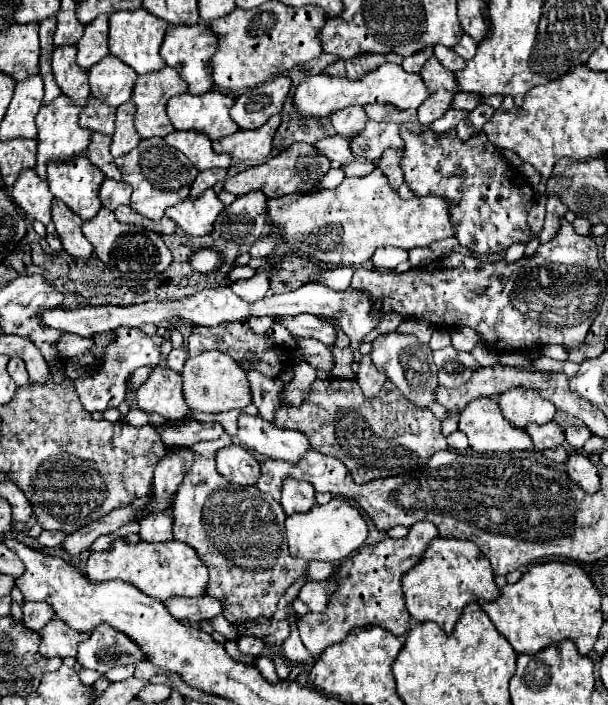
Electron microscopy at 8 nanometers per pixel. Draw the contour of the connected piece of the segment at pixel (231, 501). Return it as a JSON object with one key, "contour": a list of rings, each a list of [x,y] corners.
{"contour":[[[223,434],[219,440],[213,442],[197,442],[189,446],[193,452],[193,464],[187,470],[175,502],[173,502],[173,536],[177,542],[189,544],[199,560],[207,566],[209,570],[209,584],[207,584],[207,594],[213,598],[219,598],[225,606],[223,616],[231,624],[255,620],[257,616],[273,616],[277,610],[279,598],[285,594],[285,590],[299,578],[303,576],[305,568],[309,562],[293,558],[287,550],[285,544],[285,518],[287,514],[283,512],[281,504],[275,502],[271,496],[265,496],[257,486],[239,486],[239,484],[229,484],[217,468],[215,468],[215,450],[229,446],[231,436]]]}

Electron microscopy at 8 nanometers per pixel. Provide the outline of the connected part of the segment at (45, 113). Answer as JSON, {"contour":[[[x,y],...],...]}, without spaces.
{"contour":[[[61,94],[59,100],[53,100],[49,104],[43,104],[39,114],[37,114],[37,130],[39,130],[39,152],[37,152],[37,174],[41,178],[45,178],[45,168],[49,160],[69,160],[73,156],[83,154],[83,150],[89,146],[91,134],[89,128],[81,128],[79,124],[79,114],[83,112],[83,108],[77,108],[77,104],[73,104],[73,100],[69,100],[69,96]]]}

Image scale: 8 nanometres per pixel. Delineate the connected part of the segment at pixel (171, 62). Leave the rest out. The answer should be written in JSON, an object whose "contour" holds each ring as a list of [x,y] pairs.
{"contour":[[[171,24],[165,32],[165,40],[161,44],[161,58],[167,62],[167,66],[181,72],[183,80],[189,86],[189,92],[203,94],[213,90],[213,76],[209,68],[209,60],[213,58],[213,52],[217,50],[217,34],[209,28],[209,24]]]}

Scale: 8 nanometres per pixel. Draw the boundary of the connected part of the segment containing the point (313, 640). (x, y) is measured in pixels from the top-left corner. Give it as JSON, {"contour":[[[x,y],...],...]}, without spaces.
{"contour":[[[417,522],[409,528],[409,534],[401,540],[385,538],[379,544],[361,548],[355,556],[341,562],[339,572],[339,590],[329,598],[329,606],[321,614],[307,614],[299,618],[299,634],[305,648],[317,658],[325,648],[345,640],[345,636],[357,626],[381,626],[395,636],[405,636],[409,630],[409,612],[405,608],[401,576],[411,570],[427,550],[427,544],[437,538],[439,532],[431,522]]]}

